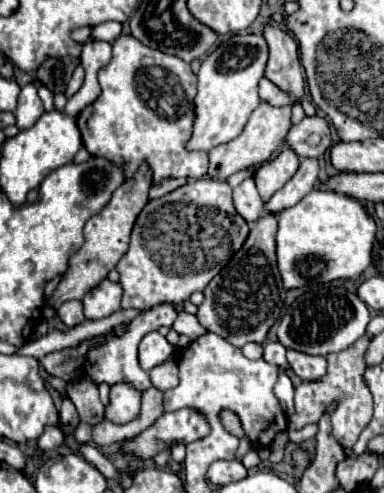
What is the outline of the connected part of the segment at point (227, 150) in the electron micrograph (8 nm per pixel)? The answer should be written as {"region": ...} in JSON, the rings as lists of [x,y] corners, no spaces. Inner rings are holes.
{"region":[[[261,102],[257,106],[257,110],[251,114],[245,130],[235,140],[231,140],[227,144],[219,144],[219,146],[209,150],[209,172],[207,172],[207,176],[213,180],[227,180],[231,174],[235,174],[243,168],[263,164],[273,154],[273,150],[277,150],[277,146],[283,142],[289,128],[291,128],[291,106],[275,108],[267,102]]]}

